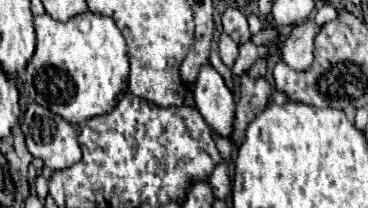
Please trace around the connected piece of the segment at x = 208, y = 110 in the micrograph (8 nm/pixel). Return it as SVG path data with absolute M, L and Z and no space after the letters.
M203 64L193 84L193 98L205 122L221 136L229 138L229 124L233 124L233 94L223 76L211 66Z

